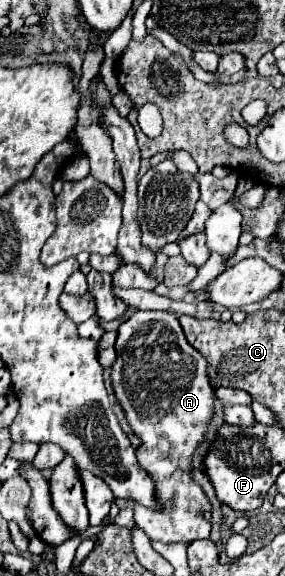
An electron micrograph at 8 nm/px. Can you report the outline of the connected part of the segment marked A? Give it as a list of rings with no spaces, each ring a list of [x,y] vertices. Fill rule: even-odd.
[[[137,310],[127,322],[123,322],[117,330],[117,360],[113,362],[111,382],[117,402],[123,408],[123,414],[133,428],[133,434],[141,440],[141,446],[137,448],[137,460],[139,464],[149,472],[153,478],[153,484],[157,486],[157,502],[161,502],[161,510],[149,510],[149,508],[134,508],[134,519],[137,526],[143,528],[143,532],[151,540],[159,542],[193,542],[199,538],[209,536],[211,524],[211,504],[207,494],[201,490],[201,486],[193,480],[193,468],[191,460],[205,440],[205,434],[209,430],[209,422],[215,416],[215,388],[209,384],[207,378],[207,362],[205,358],[187,342],[179,318],[169,312],[161,310]]]

